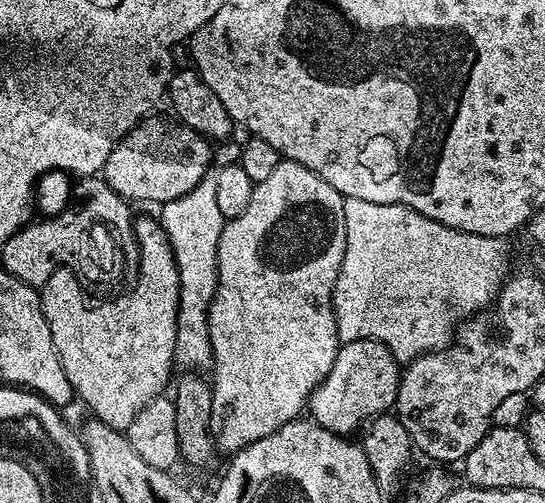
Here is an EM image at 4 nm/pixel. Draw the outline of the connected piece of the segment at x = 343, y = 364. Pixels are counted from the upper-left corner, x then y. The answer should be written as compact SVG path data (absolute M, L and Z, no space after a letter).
M360 339L341 343L331 373L327 373L325 380L311 393L308 414L323 429L337 435L352 436L357 426L360 428L377 415L386 414L396 404L401 372L397 358L389 352L387 345L379 341Z

